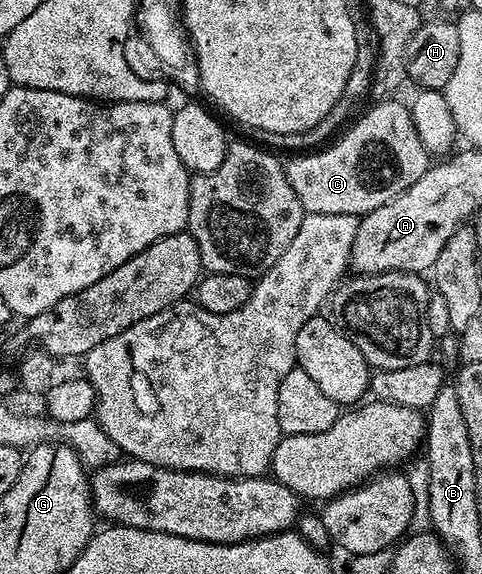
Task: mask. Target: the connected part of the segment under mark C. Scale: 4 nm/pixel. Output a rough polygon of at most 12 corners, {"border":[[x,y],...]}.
{"border":[[406,101],[285,162],[306,213],[361,219],[430,168]]}

